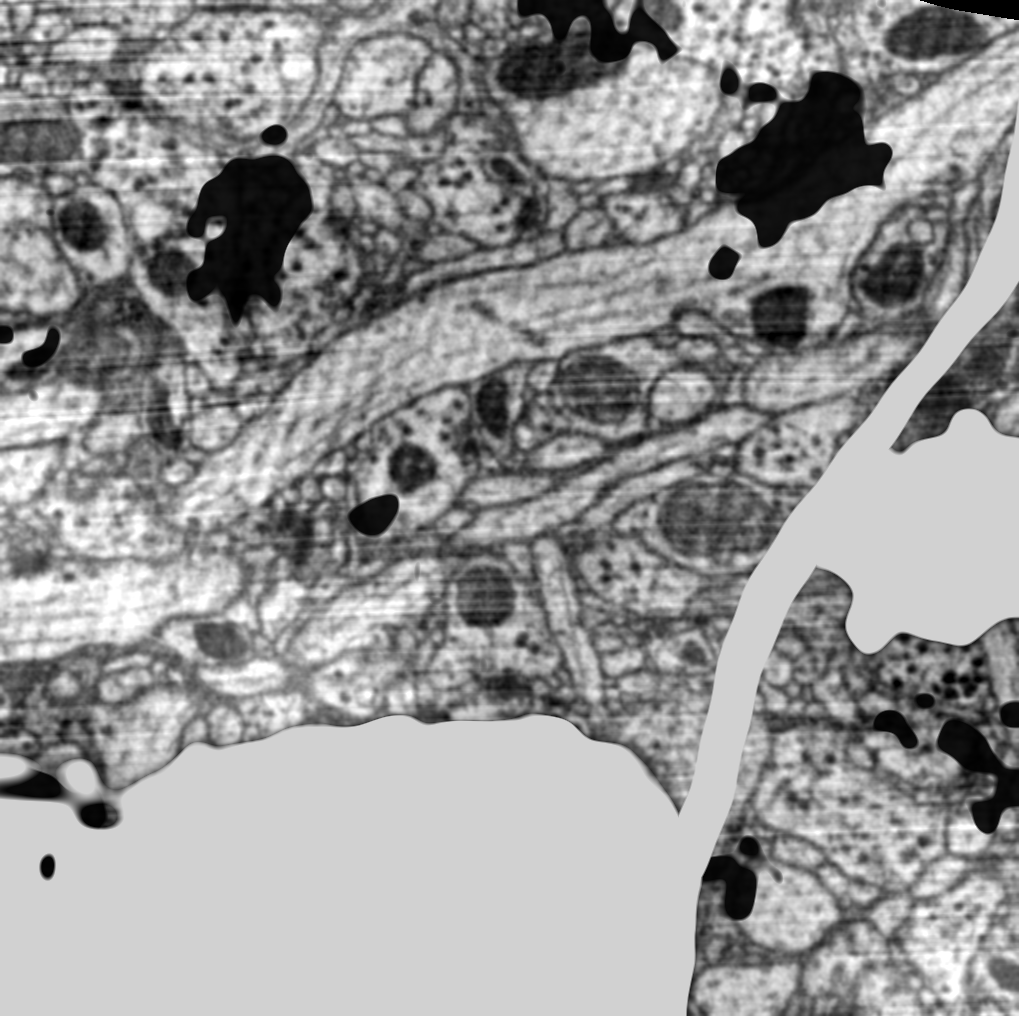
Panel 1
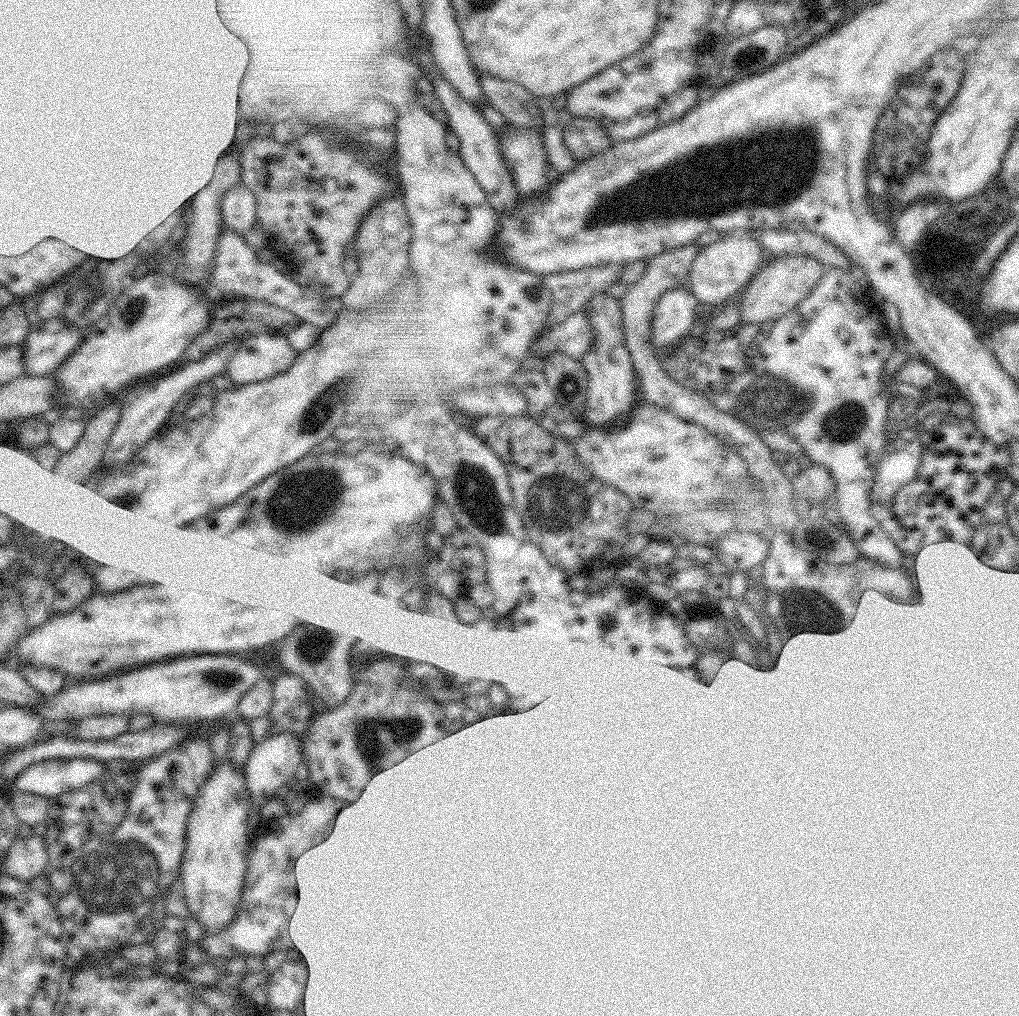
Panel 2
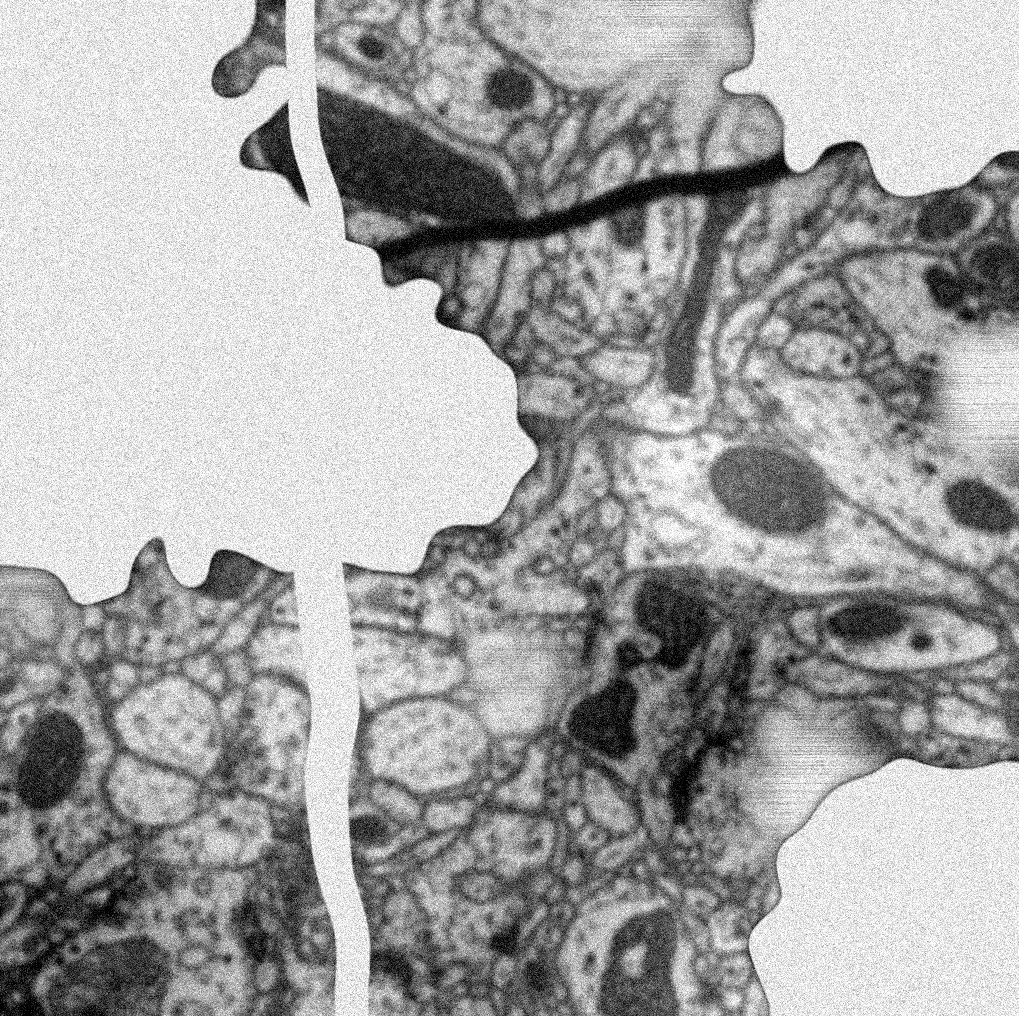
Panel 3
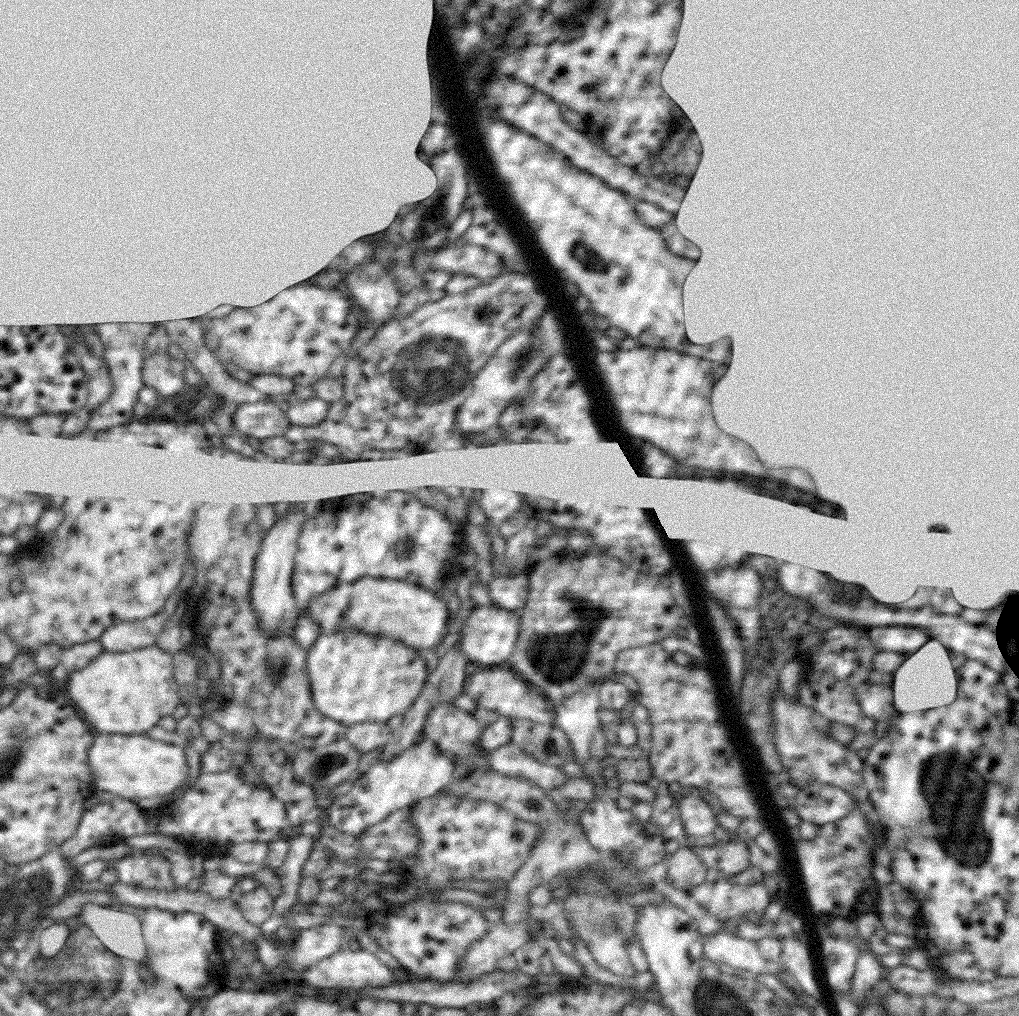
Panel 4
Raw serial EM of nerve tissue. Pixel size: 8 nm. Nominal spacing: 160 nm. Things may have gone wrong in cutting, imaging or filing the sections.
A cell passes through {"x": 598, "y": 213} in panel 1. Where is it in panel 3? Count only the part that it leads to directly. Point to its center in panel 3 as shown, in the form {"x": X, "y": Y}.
{"x": 529, "y": 142}

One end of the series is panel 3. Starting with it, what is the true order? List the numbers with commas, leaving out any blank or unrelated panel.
3, 2, 4, 1

